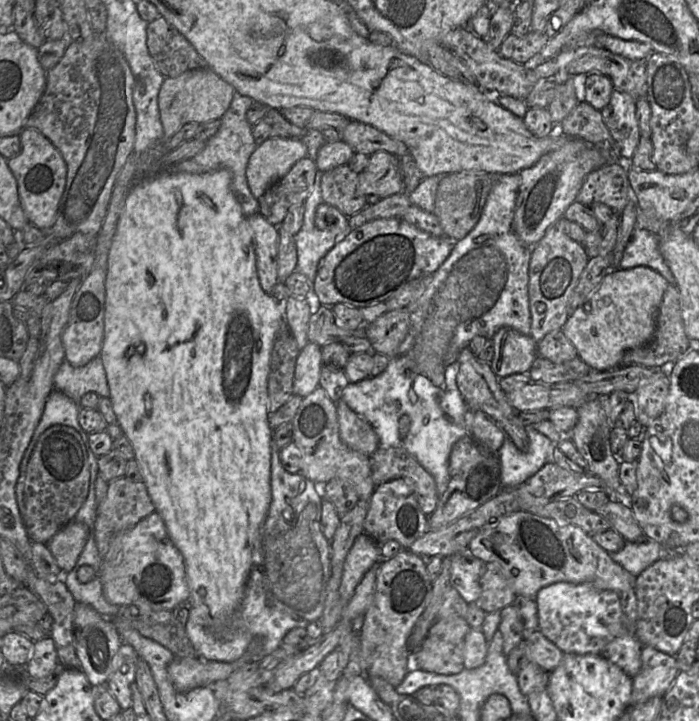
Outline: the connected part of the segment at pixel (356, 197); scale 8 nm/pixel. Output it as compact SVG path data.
M347 164L323 173L320 186L323 203L337 208L348 218L367 206L359 194L358 174Z

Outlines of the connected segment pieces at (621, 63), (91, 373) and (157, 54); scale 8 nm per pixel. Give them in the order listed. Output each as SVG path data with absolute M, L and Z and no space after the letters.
M598 47L564 49L560 51L554 59L559 67L559 73L566 76L589 74L592 72L601 73L610 78L614 89L626 92L635 99L646 97L646 61L630 60L623 56L614 54L609 50Z
M95 357L81 367L75 367L65 360L54 376L54 390L64 393L78 404L88 392L109 397L110 391L101 357Z
M163 16L148 23L147 47L165 79L208 67L192 44Z

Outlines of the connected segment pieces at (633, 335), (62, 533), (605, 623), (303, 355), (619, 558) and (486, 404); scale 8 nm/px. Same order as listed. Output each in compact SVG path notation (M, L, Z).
M647 266L615 269L604 277L582 305L570 313L562 331L575 347L578 356L592 369L602 372L619 367L626 351L646 344L653 337L657 312L667 286L667 280Z
M71 522L64 526L47 543L63 574L75 566L88 539L88 529L82 523Z
M557 582L540 589L535 598L538 611L538 630L564 654L596 655L619 666L629 677L641 669L642 644L624 624L619 593L601 590L588 583Z
M309 342L299 353L294 373L293 394L305 397L313 392L320 381L323 366L322 348Z
M651 539L636 542L626 541L621 550L610 553L615 562L634 576L638 576L657 560L667 558L672 554L672 551Z
M465 348L459 353L457 362L459 363L457 387L469 409L486 413L521 452L527 452L529 448L528 435L525 424L519 416L520 411L509 404L507 393L500 387L499 377L493 372L490 364L478 360L469 348Z

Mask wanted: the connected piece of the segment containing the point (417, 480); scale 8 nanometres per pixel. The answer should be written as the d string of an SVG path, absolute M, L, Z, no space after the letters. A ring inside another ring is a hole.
M379 447L370 456L372 479L376 486L403 478L414 486L421 510L430 516L437 507L439 495L433 476L405 449Z

